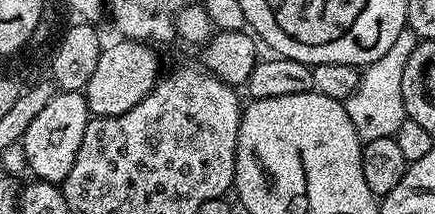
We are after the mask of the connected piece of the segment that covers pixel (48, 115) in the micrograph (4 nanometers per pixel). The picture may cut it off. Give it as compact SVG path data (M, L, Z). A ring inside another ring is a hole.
M59 91L49 101L49 105L45 105L45 109L41 109L41 113L37 113L33 121L29 121L29 129L25 129L21 142L25 149L30 174L35 174L32 176L36 180L59 185L65 177L69 177L69 169L73 169L73 161L77 161L77 149L81 149L81 137L85 137L87 123L92 117L83 91Z

